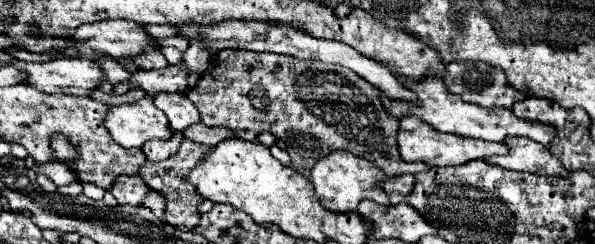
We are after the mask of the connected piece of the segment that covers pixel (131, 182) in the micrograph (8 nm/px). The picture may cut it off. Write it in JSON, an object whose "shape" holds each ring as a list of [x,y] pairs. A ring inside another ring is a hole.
{"shape":[[[122,174],[116,178],[116,182],[110,188],[112,196],[118,200],[118,204],[142,204],[150,188],[144,188],[144,182],[136,174]]]}

